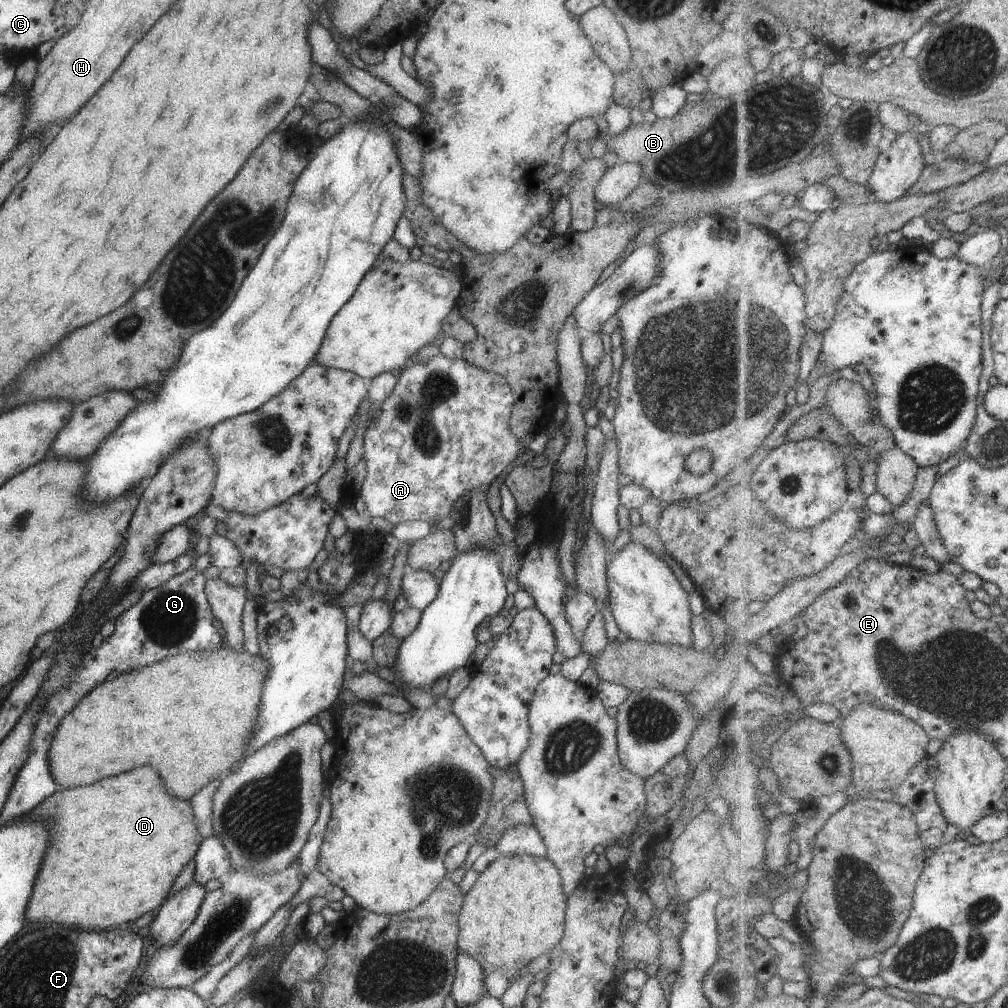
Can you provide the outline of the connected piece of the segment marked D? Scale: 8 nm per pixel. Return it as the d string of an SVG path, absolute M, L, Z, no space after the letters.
M149 766L103 778L91 786L56 791L26 815L31 820L51 822L51 828L45 828L45 832L51 830L51 848L47 848L25 912L27 922L39 924L67 924L69 928L93 932L130 926L141 914L157 910L166 900L172 882L202 842L195 830L189 801L169 798L163 782L159 776L153 778Z

